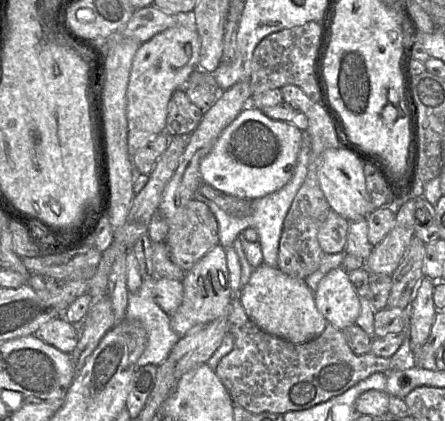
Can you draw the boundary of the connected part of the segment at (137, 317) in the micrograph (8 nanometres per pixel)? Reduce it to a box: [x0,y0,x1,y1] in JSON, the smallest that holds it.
[125,278,181,369]

